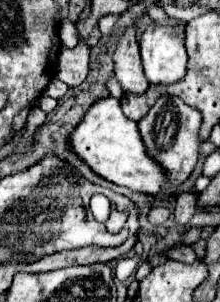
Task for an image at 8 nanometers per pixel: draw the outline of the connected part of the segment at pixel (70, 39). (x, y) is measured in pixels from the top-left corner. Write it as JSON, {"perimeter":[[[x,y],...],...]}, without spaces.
{"perimeter":[[[69,18],[61,20],[61,24],[59,24],[59,36],[61,36],[61,44],[63,44],[65,48],[73,48],[73,46],[77,44],[77,40],[79,40],[75,22],[69,20]]]}

